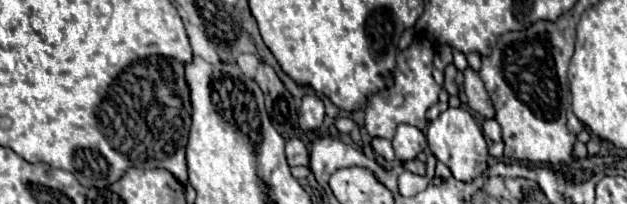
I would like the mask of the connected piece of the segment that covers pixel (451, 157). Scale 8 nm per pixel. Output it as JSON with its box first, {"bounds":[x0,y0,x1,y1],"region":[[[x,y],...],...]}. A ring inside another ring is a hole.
{"bounds":[428,108,488,182],"region":[[[448,108],[444,110],[436,120],[430,122],[428,132],[428,146],[434,152],[434,156],[444,162],[456,180],[460,182],[472,182],[474,178],[482,176],[488,168],[488,144],[484,140],[482,128],[478,126],[478,122],[474,120],[474,116],[464,110],[464,108]]]}

